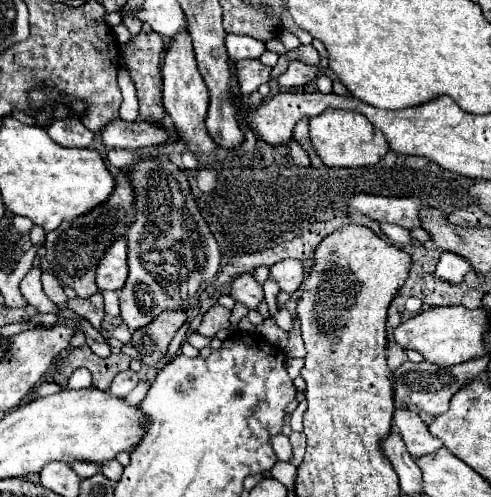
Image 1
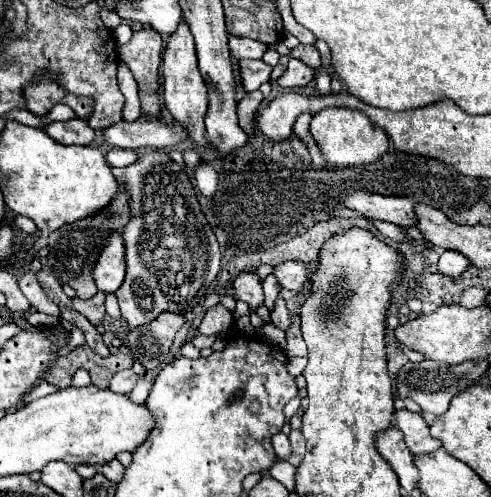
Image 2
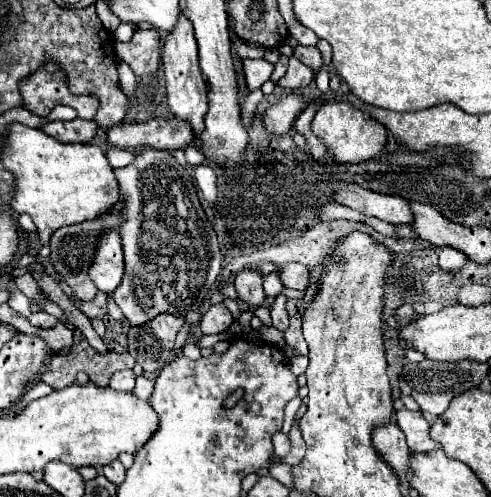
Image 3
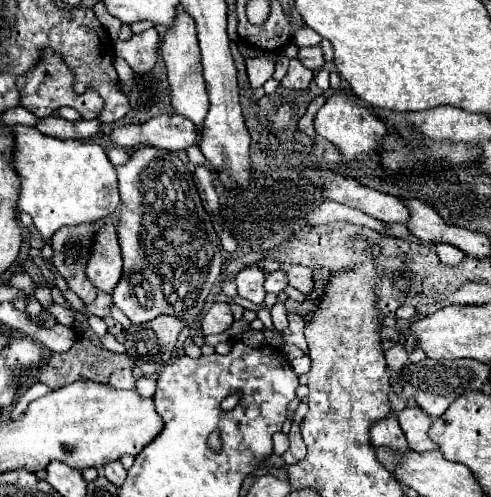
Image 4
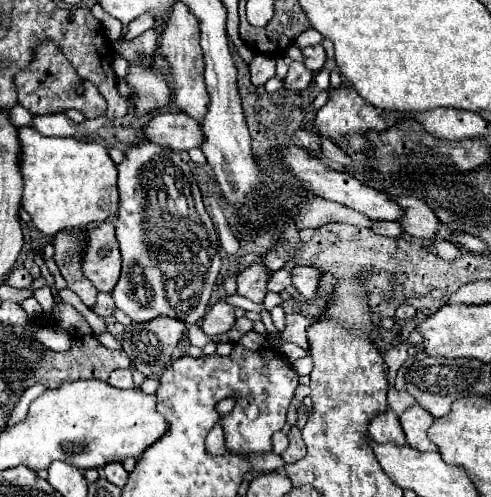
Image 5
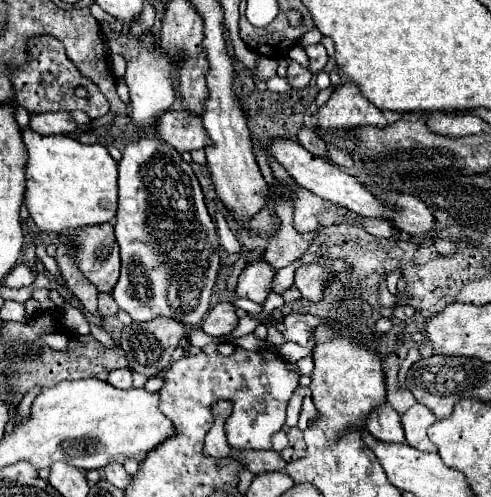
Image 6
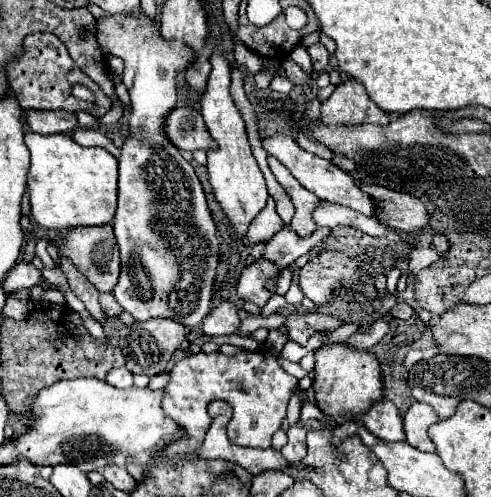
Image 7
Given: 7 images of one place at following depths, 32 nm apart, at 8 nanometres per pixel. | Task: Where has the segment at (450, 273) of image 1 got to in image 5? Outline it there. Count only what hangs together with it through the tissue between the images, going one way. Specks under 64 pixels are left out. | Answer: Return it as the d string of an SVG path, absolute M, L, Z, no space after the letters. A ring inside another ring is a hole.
M436 240L436 254L446 260L446 262L454 262L458 260L462 254L460 254L460 248L456 248L456 244L448 242L448 240Z

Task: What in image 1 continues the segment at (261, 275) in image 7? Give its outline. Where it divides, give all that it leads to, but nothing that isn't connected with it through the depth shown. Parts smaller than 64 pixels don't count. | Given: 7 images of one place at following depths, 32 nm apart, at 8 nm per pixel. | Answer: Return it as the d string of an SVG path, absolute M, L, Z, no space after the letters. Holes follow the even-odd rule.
M242 274L232 282L230 296L234 298L234 302L244 304L248 310L258 308L258 304L264 300L262 286L258 286L254 276L250 276L250 274Z

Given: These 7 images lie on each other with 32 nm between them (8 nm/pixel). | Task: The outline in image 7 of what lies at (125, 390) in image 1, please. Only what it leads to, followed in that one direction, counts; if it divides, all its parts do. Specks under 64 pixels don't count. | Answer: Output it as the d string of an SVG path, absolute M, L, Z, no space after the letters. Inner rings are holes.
M114 368L108 372L106 382L114 388L132 388L132 372L128 368Z

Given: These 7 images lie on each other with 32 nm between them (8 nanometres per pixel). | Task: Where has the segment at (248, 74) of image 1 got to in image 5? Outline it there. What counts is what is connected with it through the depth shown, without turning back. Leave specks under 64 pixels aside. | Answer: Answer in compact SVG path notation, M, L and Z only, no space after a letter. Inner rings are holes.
M256 54L254 60L248 64L248 68L250 68L250 80L258 88L258 86L266 84L266 80L270 80L274 76L276 60L266 56L266 54Z

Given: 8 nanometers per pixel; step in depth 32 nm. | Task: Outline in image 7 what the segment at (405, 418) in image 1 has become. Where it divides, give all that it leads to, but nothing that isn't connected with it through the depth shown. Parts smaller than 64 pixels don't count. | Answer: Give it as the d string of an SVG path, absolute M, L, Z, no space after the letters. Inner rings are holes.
M414 402L410 406L410 410L402 416L404 418L404 432L406 432L406 442L422 452L434 452L434 444L430 442L426 430L430 428L430 424L438 422L438 416L434 414L434 410L428 404L420 404Z

